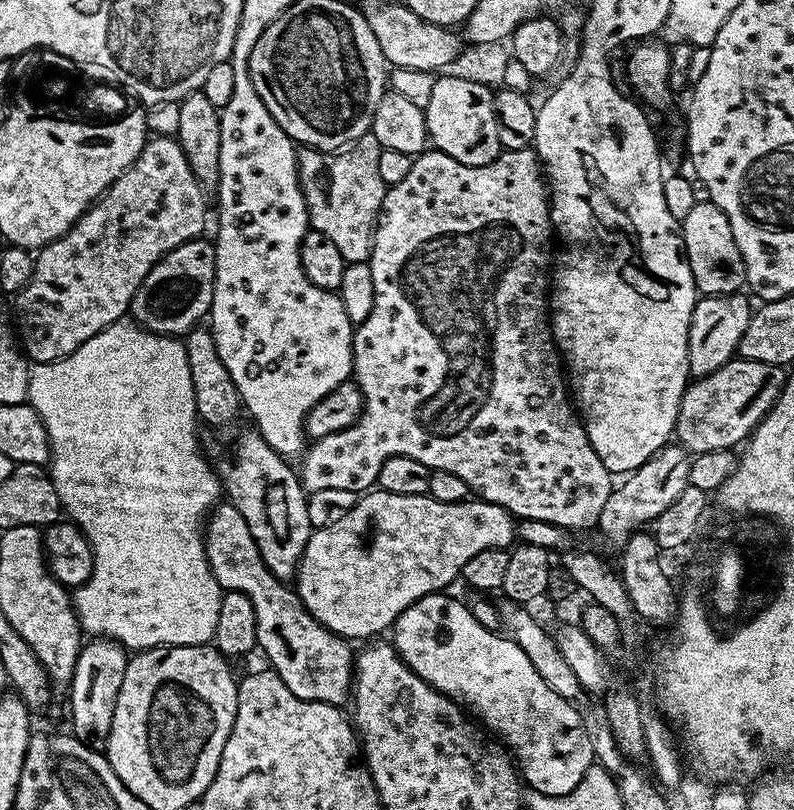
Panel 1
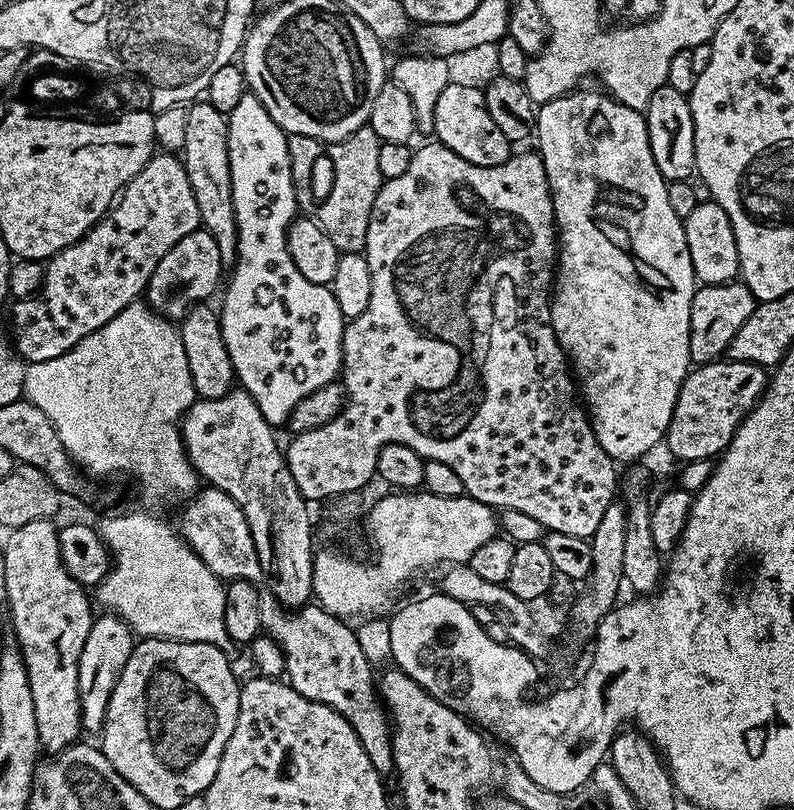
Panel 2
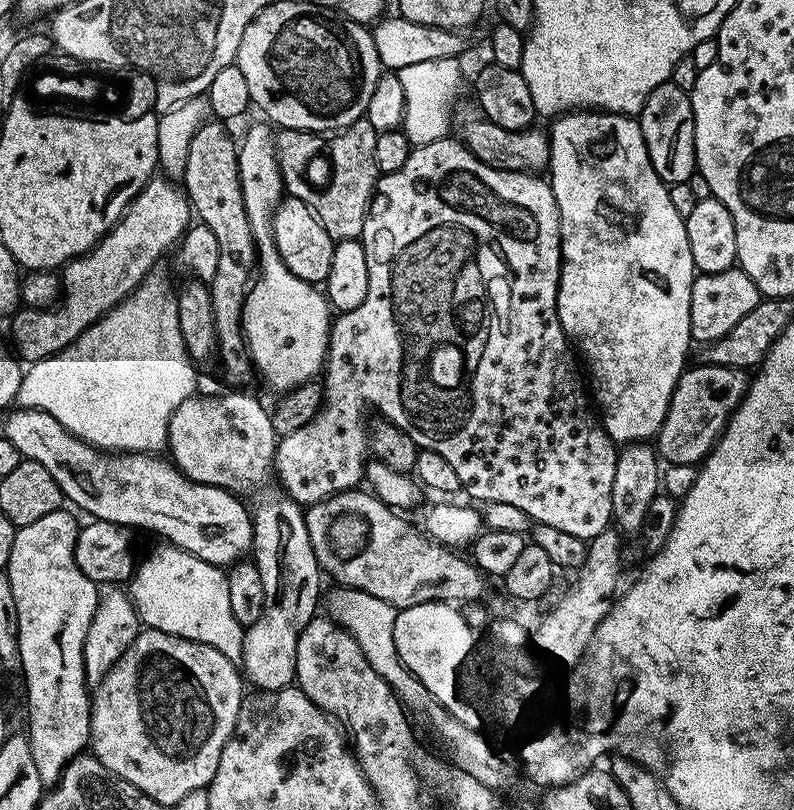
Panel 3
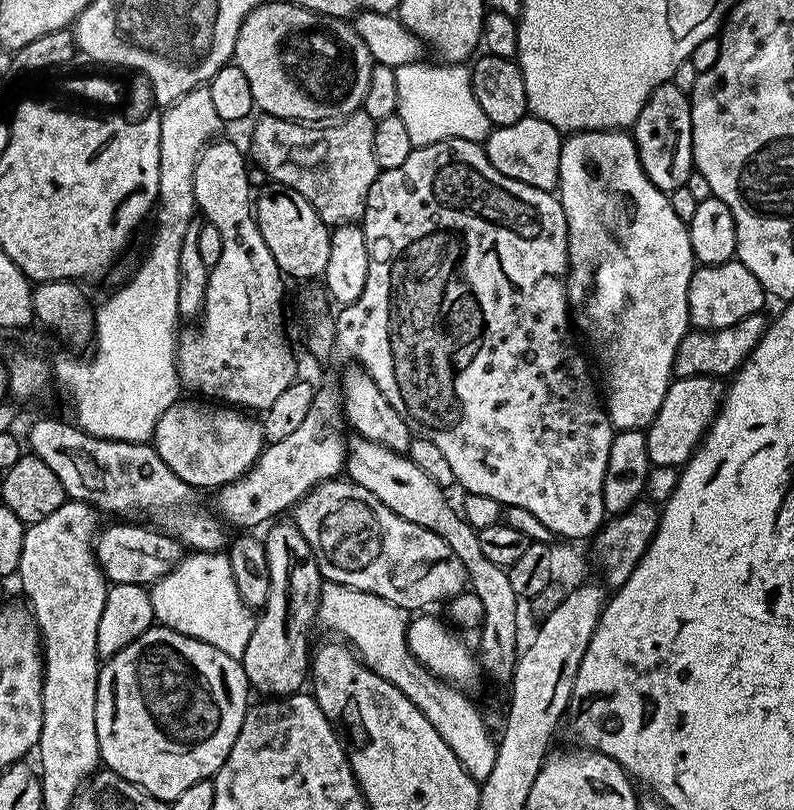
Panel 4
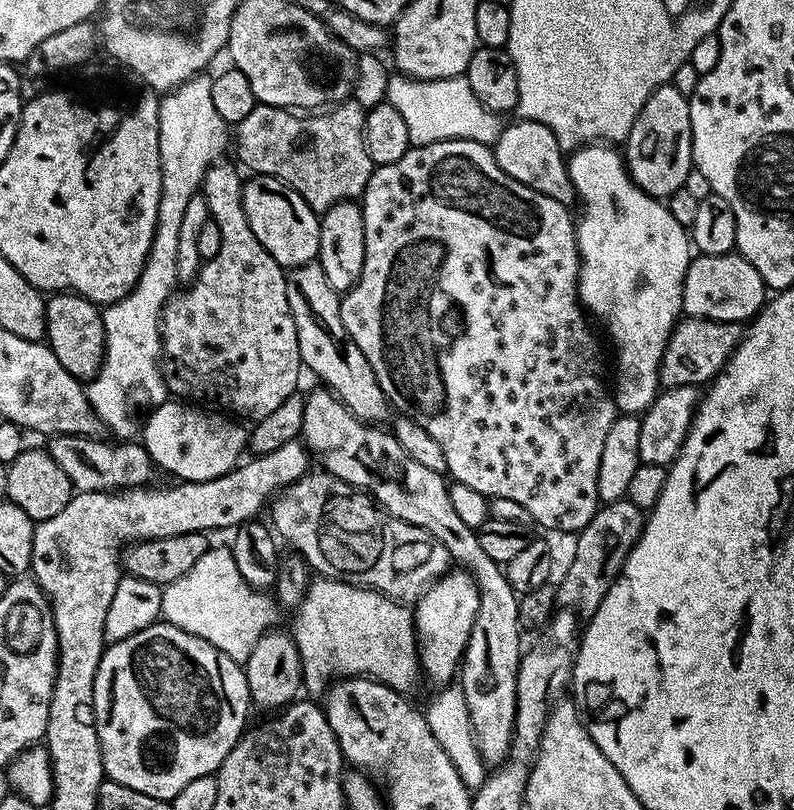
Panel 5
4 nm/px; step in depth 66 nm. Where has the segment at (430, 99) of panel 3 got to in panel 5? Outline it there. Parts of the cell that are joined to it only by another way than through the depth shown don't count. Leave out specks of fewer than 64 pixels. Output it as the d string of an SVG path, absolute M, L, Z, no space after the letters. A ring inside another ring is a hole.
M392 74L388 77L386 100L402 114L412 146L432 144L436 140L473 140L492 146L500 137L501 117L486 110L472 92L455 92L447 80L414 80L411 76Z

